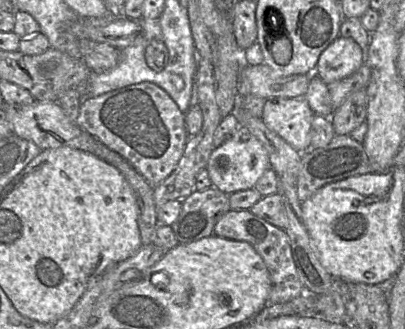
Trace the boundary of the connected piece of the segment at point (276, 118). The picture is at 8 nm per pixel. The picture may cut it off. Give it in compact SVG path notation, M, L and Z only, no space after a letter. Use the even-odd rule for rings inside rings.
M304 97L266 99L262 121L296 151L310 147L314 112Z

